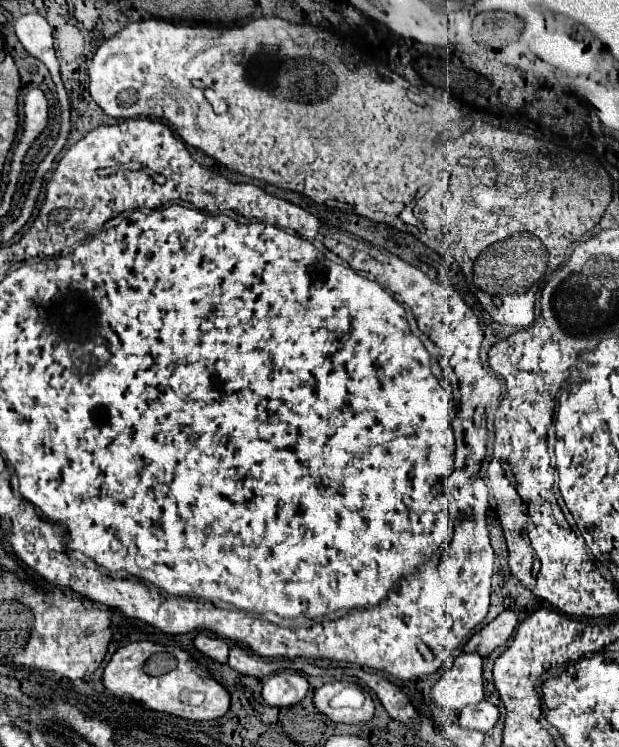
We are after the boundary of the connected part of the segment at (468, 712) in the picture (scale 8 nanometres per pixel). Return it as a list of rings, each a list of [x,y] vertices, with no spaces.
[[[480,701],[476,705],[468,705],[460,711],[458,717],[458,725],[466,727],[466,729],[476,729],[476,731],[490,731],[496,721],[500,719],[500,711],[496,705],[488,703],[488,701]]]

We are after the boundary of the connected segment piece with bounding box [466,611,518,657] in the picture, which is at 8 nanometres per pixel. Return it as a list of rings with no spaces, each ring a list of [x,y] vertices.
[[[502,611],[494,621],[490,621],[486,627],[470,637],[470,641],[466,643],[466,651],[476,651],[478,655],[488,657],[496,647],[504,645],[510,639],[516,621],[518,619],[514,611]]]

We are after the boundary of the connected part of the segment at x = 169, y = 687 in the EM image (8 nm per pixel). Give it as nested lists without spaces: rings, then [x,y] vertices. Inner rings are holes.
[[[138,641],[120,647],[106,665],[102,681],[116,697],[128,695],[152,711],[170,713],[192,721],[218,719],[230,709],[230,693],[210,675],[206,667],[174,645]]]

